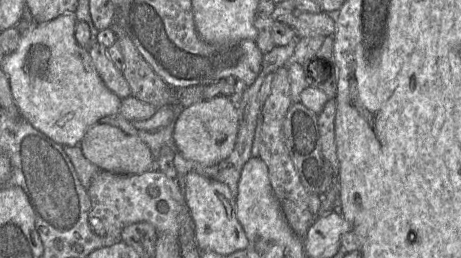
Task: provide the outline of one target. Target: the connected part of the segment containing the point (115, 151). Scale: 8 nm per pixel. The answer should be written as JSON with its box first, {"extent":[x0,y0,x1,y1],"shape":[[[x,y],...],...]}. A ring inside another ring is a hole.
{"extent":[80,123,155,174],"shape":[[[96,123],[89,127],[80,142],[84,156],[101,170],[116,174],[141,174],[155,168],[155,160],[146,143],[135,135],[129,135],[120,128]]]}

